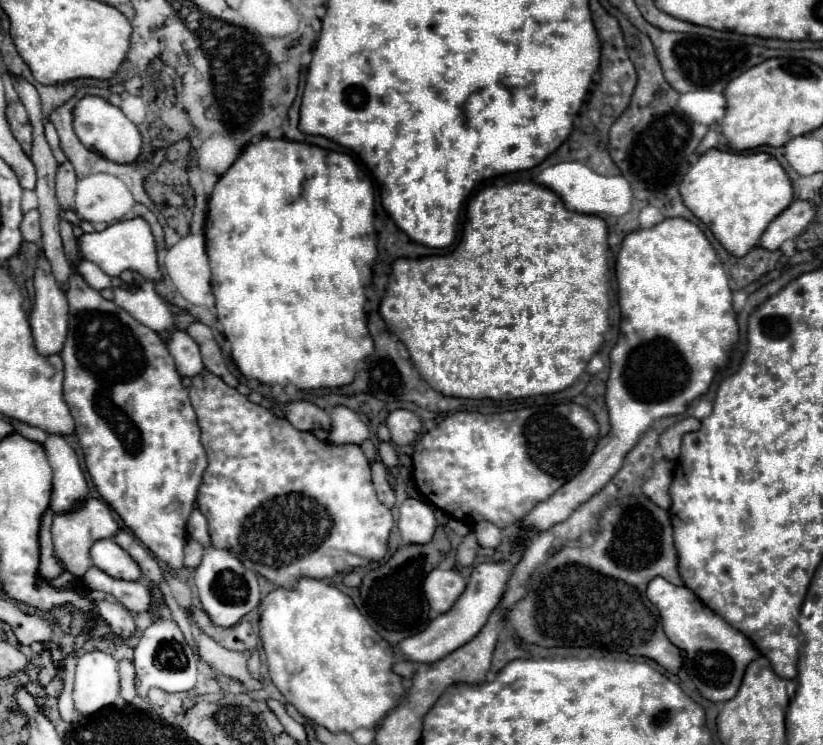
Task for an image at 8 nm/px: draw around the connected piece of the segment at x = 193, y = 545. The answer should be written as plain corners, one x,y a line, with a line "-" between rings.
188,540
186,548
184,548
184,554
186,554
186,566
200,566
202,562
202,554
204,554
204,548
196,542
196,540

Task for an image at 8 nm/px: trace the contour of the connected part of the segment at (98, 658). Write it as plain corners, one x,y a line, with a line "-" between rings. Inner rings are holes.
94,650
78,658
72,700
80,716
112,706
118,698
118,662
106,652

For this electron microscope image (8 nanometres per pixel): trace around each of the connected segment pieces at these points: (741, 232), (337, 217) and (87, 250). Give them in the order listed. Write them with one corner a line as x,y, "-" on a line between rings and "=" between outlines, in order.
716,148
704,152
698,162
690,166
680,182
680,196
734,256
746,256
758,246
766,226
794,200
790,178
776,158
764,152
732,154
=
260,138
256,142
250,142
236,158
236,162
228,168
228,172
222,174
220,180
216,182
208,200
208,222
204,228
206,254
210,258
210,268
212,268
212,288
216,298
218,320
224,326
224,336
232,344
232,358
238,370
246,378
254,378
264,384
282,384
282,386
294,384
296,388
302,390
338,388
354,380
356,364
374,350
374,342
366,328
364,302
366,302
366,288
372,280
372,266
378,256
376,230
374,230
375,185
369,179
374,178
371,172
367,172
367,180
362,180
363,172
360,169
357,160
349,153
328,152
318,146
294,142
286,138
276,138
276,140
=
132,218
124,222
116,222
110,228
94,234
84,234
78,240
78,248
82,258
96,262
108,276
120,276
124,270
136,270
148,280
160,280
162,272
156,262
156,244
150,232
150,226
142,218

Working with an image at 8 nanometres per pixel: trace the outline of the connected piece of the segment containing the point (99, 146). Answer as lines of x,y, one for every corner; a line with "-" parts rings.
86,96
82,98
74,108
74,130
78,132
78,138
82,144
104,158
118,162
118,164
132,164
142,152
142,136
138,128
124,116
124,112
110,102
98,98
98,96

